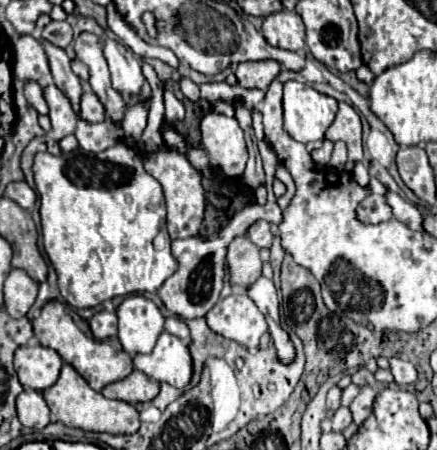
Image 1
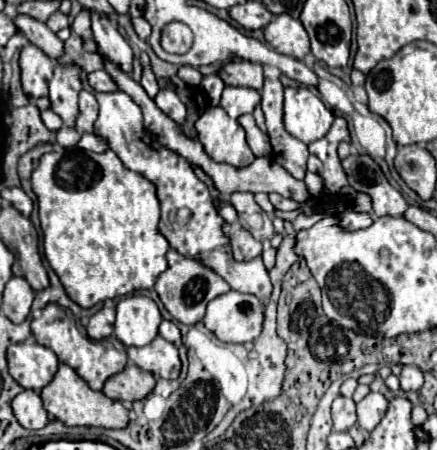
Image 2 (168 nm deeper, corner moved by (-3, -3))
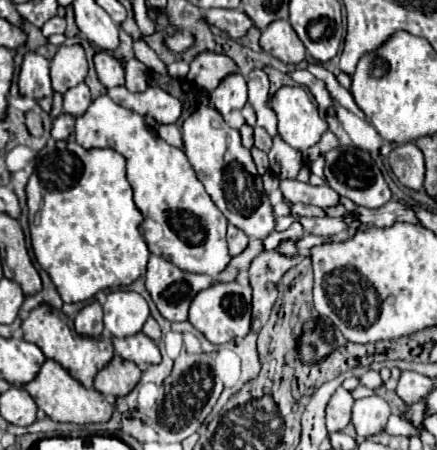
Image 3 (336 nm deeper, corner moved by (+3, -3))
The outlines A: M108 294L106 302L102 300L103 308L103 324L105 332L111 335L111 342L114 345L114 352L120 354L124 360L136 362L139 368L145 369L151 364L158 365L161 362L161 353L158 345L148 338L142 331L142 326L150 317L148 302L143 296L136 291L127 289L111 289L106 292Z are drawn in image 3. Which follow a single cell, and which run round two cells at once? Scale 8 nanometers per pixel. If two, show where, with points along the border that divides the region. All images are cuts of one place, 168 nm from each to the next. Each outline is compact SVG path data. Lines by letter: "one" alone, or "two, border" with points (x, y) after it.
A: two, border (140, 332), (137, 331), (131, 335), (123, 335), (121, 337), (111, 336)

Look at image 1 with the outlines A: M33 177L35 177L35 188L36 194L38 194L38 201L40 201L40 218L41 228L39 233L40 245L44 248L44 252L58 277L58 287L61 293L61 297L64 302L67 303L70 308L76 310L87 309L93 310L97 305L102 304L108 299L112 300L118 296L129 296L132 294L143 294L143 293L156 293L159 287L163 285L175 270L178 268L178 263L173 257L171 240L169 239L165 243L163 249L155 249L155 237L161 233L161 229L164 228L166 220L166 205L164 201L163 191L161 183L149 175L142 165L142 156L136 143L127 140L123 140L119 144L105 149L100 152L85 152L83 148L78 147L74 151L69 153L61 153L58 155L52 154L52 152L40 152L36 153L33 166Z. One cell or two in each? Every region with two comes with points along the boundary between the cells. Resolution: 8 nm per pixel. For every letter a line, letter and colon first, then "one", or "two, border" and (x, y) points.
A: one

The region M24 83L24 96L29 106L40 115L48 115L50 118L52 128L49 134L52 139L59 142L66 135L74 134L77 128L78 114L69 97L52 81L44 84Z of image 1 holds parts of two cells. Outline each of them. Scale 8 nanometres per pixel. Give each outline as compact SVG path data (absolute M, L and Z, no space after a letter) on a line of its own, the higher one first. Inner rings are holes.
M52 81L42 84L42 92L52 126L49 134L52 139L59 142L66 135L74 134L78 123L77 109L72 106L69 97Z
M24 82L25 98L29 106L37 111L40 115L48 115L48 106L43 98L42 84L36 82Z

